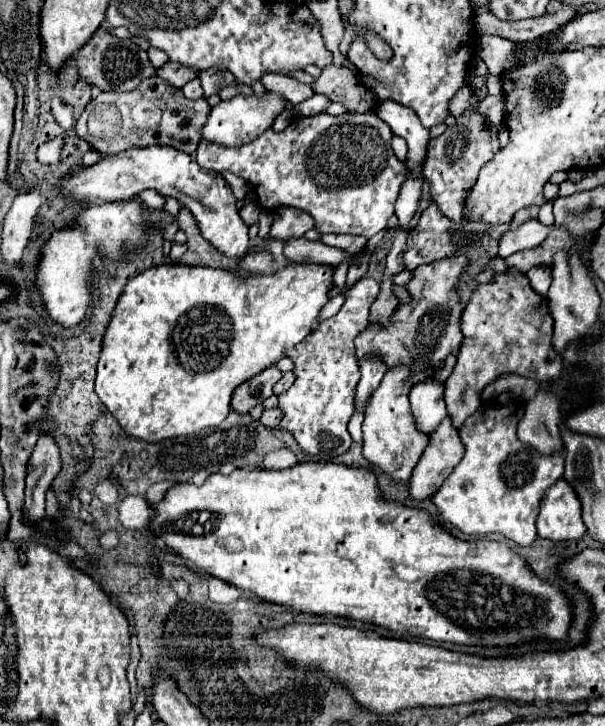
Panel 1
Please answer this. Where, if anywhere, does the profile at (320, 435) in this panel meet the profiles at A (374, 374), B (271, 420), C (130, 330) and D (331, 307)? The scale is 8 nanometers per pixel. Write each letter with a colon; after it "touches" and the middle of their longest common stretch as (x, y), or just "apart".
A: touches (357, 382)
B: touches (283, 414)
C: touches (300, 341)
D: touches (336, 313)

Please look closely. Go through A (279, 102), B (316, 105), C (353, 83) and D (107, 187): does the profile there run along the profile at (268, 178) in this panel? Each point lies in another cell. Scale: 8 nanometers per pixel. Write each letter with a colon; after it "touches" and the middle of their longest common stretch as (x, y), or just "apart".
A: touches (235, 145)
B: touches (310, 115)
C: touches (360, 113)
D: touches (202, 167)

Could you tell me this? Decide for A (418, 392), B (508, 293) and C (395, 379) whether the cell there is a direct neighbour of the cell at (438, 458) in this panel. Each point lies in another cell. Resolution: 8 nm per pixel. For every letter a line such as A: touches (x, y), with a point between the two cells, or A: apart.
A: touches (438, 425)
B: touches (452, 422)
C: touches (420, 457)

